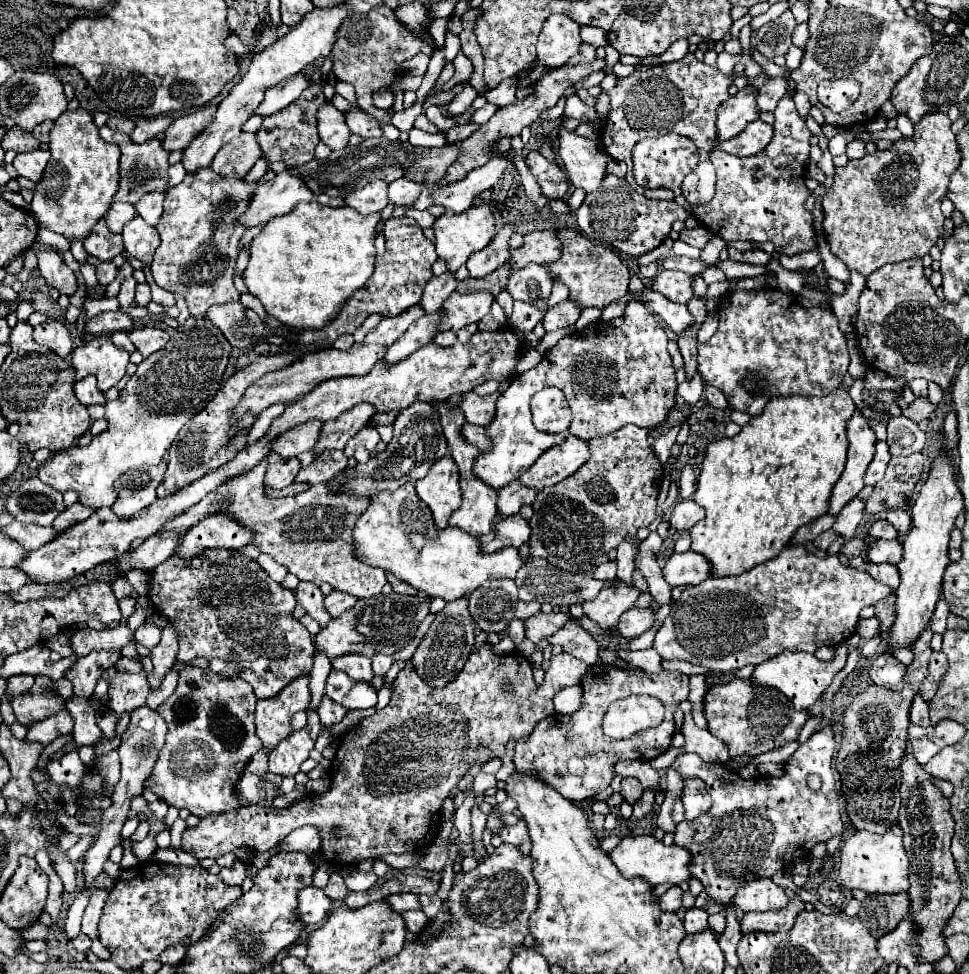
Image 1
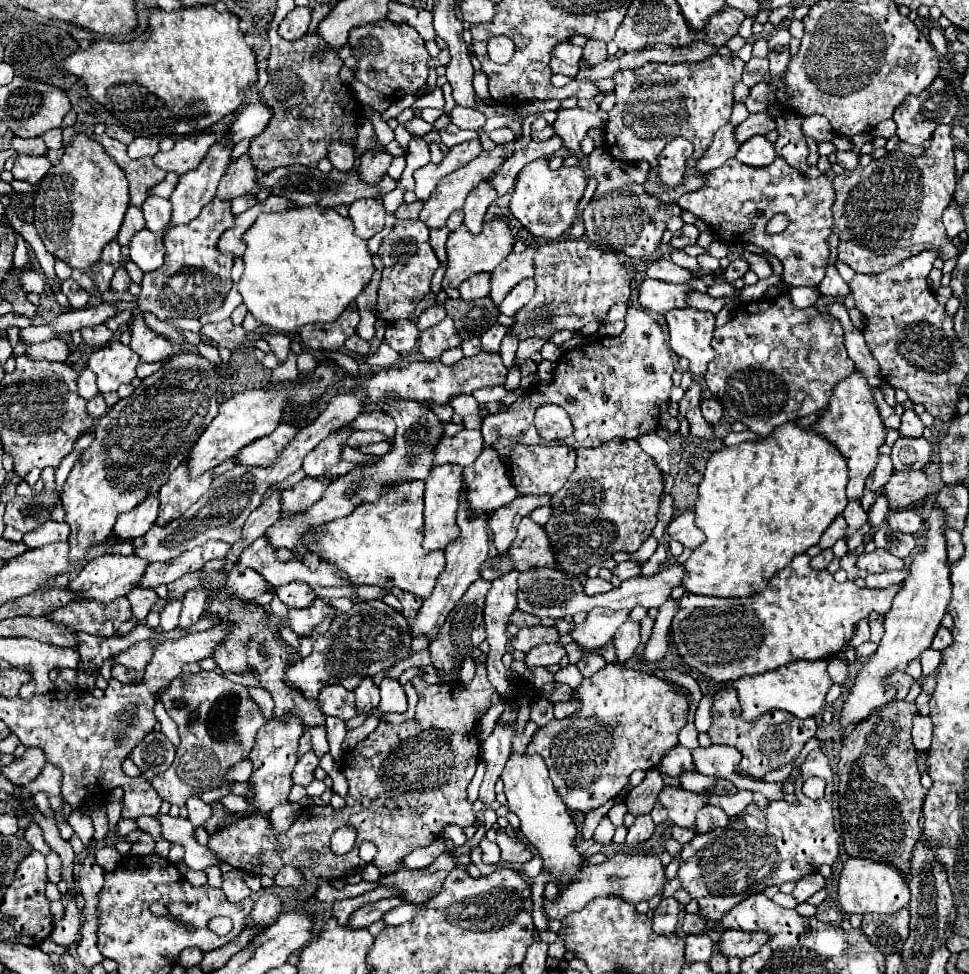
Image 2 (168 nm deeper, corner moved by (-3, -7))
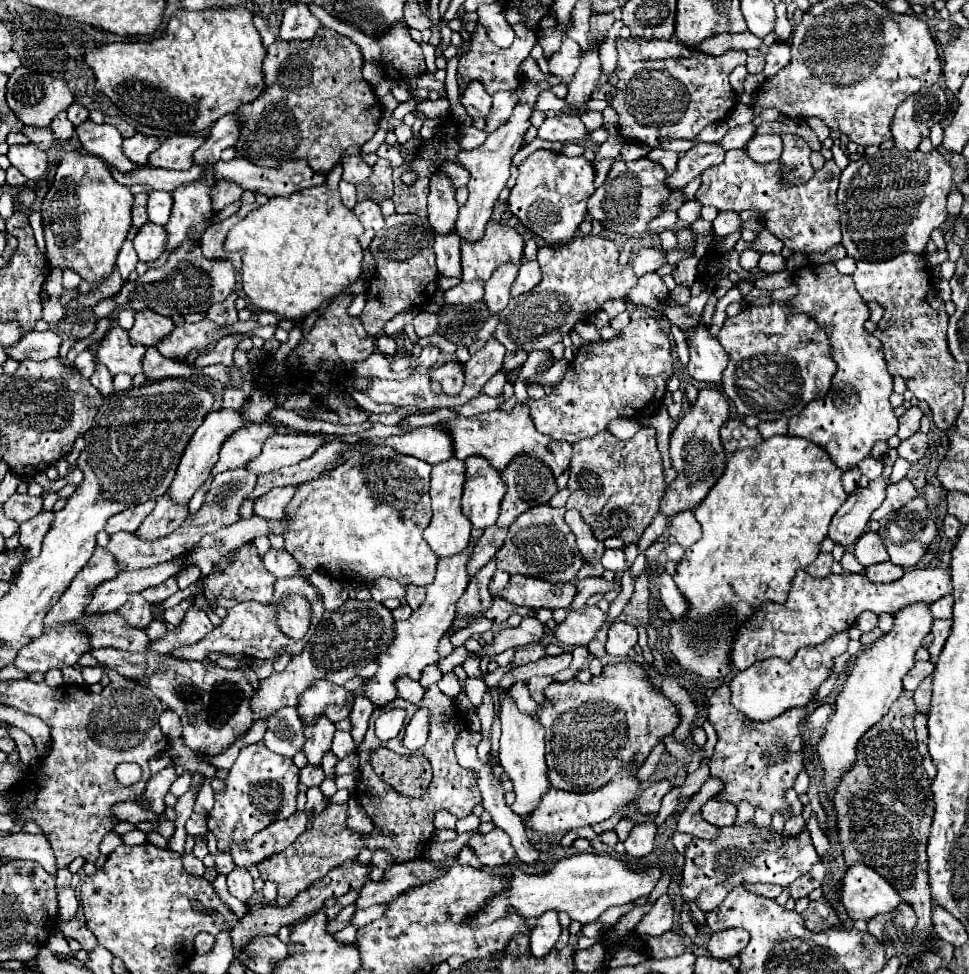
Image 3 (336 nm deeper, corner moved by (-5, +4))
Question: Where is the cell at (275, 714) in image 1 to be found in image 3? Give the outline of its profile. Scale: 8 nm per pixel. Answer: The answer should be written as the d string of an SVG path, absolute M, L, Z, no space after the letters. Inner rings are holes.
M264 740L240 750L226 776L226 790L216 794L214 808L208 814L208 830L218 838L218 850L228 852L234 842L248 842L252 834L278 818L288 818L296 810L298 768L290 758L270 752Z

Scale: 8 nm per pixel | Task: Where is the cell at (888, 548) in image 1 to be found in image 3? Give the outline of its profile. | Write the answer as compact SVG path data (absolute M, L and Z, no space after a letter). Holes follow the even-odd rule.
M864 532L858 542L854 544L854 556L862 566L872 566L880 562L888 562L890 556L878 532Z

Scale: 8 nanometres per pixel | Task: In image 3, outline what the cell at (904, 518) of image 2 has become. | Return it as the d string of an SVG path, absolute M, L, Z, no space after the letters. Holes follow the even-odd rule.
M908 478L900 480L898 484L892 484L892 486L888 484L888 488L886 488L886 498L884 498L884 502L880 504L880 508L874 510L872 520L882 520L882 516L900 510L902 506L906 506L906 504L908 504L910 500L914 500L916 496L918 496L918 490L910 484Z

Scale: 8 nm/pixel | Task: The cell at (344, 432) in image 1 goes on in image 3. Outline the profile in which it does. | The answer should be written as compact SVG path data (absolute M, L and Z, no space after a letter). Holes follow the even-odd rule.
M292 432L292 434L272 434L258 458L250 462L250 470L254 474L268 474L284 466L298 464L300 460L310 458L318 448L326 444L324 434L308 434L308 432Z

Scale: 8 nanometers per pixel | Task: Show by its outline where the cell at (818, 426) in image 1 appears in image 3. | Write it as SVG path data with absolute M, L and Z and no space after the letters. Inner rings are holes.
M772 436L758 446L728 454L724 474L694 510L704 534L686 550L676 568L674 582L690 602L688 616L670 626L670 650L676 662L706 680L724 680L732 670L728 654L734 630L746 616L756 612L762 602L786 602L796 570L814 562L820 552L820 542L828 534L828 524L846 498L842 470L832 462L824 448L806 438Z

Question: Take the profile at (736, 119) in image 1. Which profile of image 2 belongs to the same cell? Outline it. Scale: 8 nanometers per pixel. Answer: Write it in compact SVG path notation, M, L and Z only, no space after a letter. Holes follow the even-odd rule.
M726 125L722 129L718 129L718 133L714 135L712 145L708 147L708 151L704 153L704 157L700 157L696 161L696 173L698 175L706 175L712 169L724 165L730 157L734 157L738 151L736 147L736 139L734 139L734 127Z

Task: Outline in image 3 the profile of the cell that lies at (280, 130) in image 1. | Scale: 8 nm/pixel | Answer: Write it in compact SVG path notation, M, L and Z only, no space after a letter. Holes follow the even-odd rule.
M320 26L316 36L310 40L278 38L272 46L268 46L268 54L264 58L262 94L236 110L244 124L236 144L238 154L264 168L276 168L286 158L306 158L314 170L328 174L342 158L346 148L362 146L374 136L382 116L380 100L376 98L370 84L362 78L362 64L364 58L360 48L350 38L340 36L338 32L324 26Z

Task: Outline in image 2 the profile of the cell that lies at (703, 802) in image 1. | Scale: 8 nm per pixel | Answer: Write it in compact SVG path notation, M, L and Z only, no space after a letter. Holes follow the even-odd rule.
M706 805L706 807L700 809L700 813L696 817L696 831L698 833L708 833L712 829L728 825L728 821L730 821L730 817L720 807Z

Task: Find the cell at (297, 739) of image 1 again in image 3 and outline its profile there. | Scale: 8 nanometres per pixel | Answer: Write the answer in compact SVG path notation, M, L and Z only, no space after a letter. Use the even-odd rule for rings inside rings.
M306 764L306 766L300 770L300 782L306 784L306 786L320 786L322 780L324 780L324 770L322 770L320 766Z

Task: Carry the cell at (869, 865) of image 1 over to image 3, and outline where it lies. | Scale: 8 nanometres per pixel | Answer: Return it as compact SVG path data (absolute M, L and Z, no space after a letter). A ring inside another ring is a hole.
M852 864L844 874L840 900L852 920L868 920L898 906L900 894L870 866Z

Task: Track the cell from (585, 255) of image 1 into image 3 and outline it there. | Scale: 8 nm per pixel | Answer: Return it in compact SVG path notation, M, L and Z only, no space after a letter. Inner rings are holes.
M580 234L566 244L544 244L538 248L536 260L542 270L540 284L530 290L530 294L526 292L522 296L510 298L508 306L500 312L500 324L494 332L494 338L498 338L498 342L502 342L506 350L520 350L522 346L528 350L546 350L550 344L560 342L560 336L570 332L576 322L582 322L584 318L598 312L604 302L624 298L628 290L632 290L638 282L632 266L618 262L618 246L604 236Z

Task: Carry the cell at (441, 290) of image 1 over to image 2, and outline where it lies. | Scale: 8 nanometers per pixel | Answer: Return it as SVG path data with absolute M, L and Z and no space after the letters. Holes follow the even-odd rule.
M432 305L430 309L426 309L426 311L420 315L420 319L418 319L418 329L424 331L424 329L440 323L444 317L446 317L444 305Z

